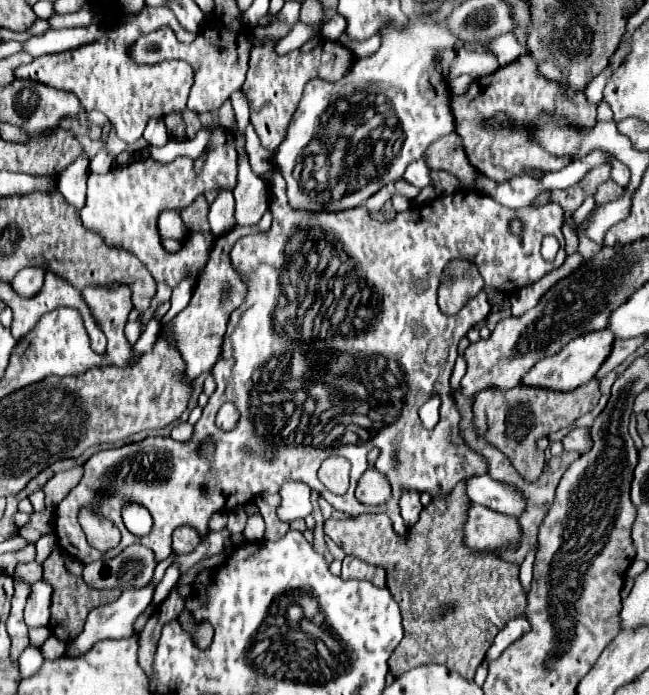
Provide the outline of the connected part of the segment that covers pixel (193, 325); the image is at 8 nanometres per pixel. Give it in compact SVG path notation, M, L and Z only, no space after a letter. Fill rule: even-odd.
M266 211L256 225L234 227L228 233L220 235L214 243L214 249L212 249L212 255L210 255L210 261L208 261L204 273L196 281L196 287L194 287L194 293L192 293L188 307L182 309L168 325L164 325L160 329L160 337L168 339L180 351L180 357L186 363L186 369L182 373L182 381L186 381L186 383L194 381L198 375L210 371L214 367L214 363L218 361L218 353L220 353L220 345L222 345L222 337L226 331L228 317L246 299L246 285L242 285L238 273L234 273L230 251L240 237L256 233L256 231L268 231L270 223L272 223L272 215L270 215L270 211ZM222 283L230 283L230 287L232 287L232 293L228 295L226 301L220 301L222 299L222 287L224 287Z

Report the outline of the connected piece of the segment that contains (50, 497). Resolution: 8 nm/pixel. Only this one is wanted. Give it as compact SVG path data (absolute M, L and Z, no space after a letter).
M74 467L68 471L60 471L56 473L46 485L44 485L44 493L46 493L46 505L58 505L62 501L62 497L68 493L70 487L74 487L82 477L82 467Z

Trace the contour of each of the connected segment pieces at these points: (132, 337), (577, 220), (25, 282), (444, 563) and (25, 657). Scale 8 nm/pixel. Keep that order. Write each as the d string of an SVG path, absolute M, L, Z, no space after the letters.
M142 319L130 321L130 323L126 325L126 337L128 337L128 341L130 341L130 343L136 343L136 341L140 339L140 335L142 335Z
M588 196L583 204L573 213L574 226L578 228L595 206L594 196Z
M38 265L38 269L22 269L16 273L16 277L12 279L12 289L18 291L22 297L32 297L34 293L38 293L38 289L42 289L42 281L46 275L46 265Z
M460 481L448 497L434 499L428 507L424 507L418 523L408 527L404 535L394 533L392 521L384 513L376 515L366 513L344 521L328 519L324 523L324 533L336 545L340 545L346 551L346 555L354 555L370 565L380 565L386 569L388 589L400 605L402 625L404 625L404 639L388 659L394 677L400 677L402 673L414 667L438 663L458 671L466 679L474 679L476 669L484 661L484 655L492 645L494 637L498 635L498 631L510 619L520 617L526 611L526 591L518 581L518 567L498 559L496 555L476 553L470 547L466 547L464 523L468 517L468 509L470 509L470 499L466 497L466 481Z
M30 645L22 655L20 655L20 679L26 679L30 677L36 669L40 669L42 665L42 655L40 655L40 649Z

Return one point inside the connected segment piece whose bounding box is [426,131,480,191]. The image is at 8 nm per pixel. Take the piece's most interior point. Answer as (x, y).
(446, 154)

